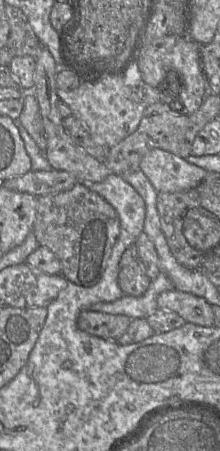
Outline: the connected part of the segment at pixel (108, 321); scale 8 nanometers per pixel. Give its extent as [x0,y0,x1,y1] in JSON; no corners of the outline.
[77,310,131,340]

